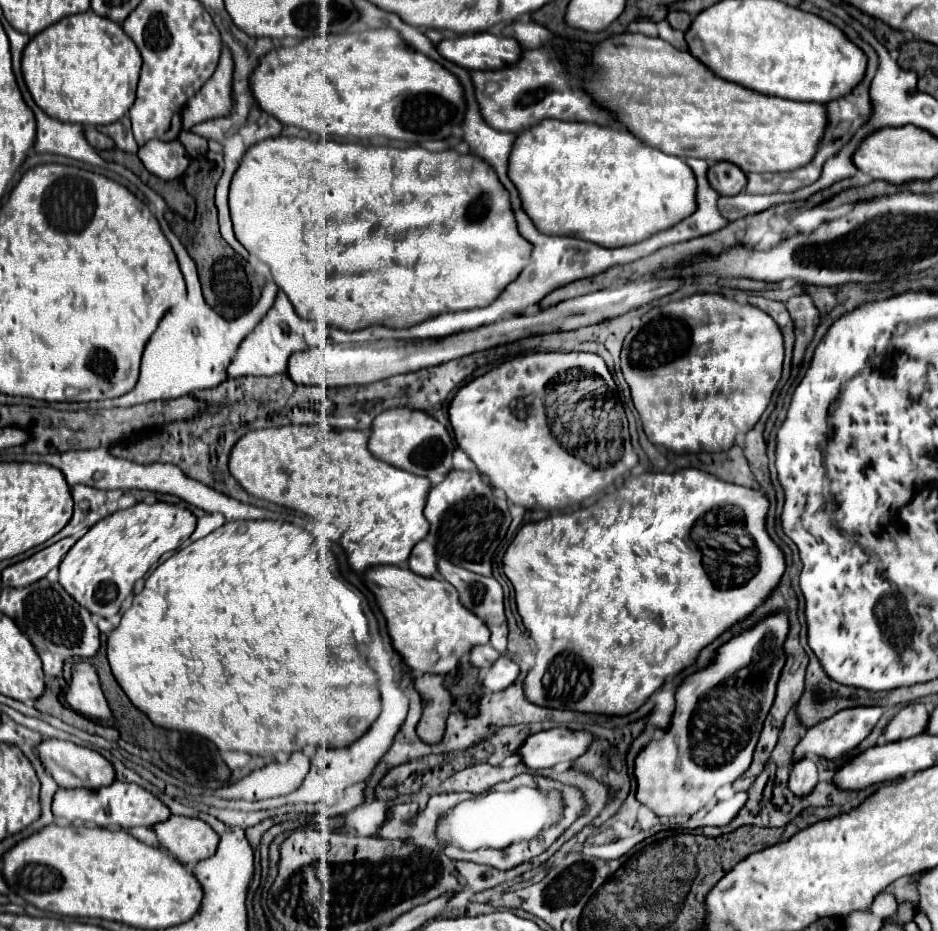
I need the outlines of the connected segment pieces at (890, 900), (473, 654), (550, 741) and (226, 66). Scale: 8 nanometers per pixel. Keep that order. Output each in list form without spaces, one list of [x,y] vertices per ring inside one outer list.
[[[881,892],[875,900],[873,900],[873,904],[871,904],[871,908],[869,908],[869,912],[859,912],[859,914],[895,914],[897,912],[897,900],[895,900],[895,896],[891,896],[889,892]]]
[[[489,644],[487,646],[475,646],[471,648],[469,652],[469,660],[473,666],[477,666],[479,670],[487,670],[491,668],[491,664],[499,658],[499,654],[495,652],[495,648],[491,648]]]
[[[551,728],[545,732],[529,734],[519,746],[521,762],[531,770],[551,768],[559,762],[573,762],[591,746],[589,732],[573,732],[569,728]]]
[[[225,46],[219,66],[211,80],[185,105],[182,113],[183,130],[190,130],[195,124],[231,113],[233,108],[231,74],[233,60],[229,48]]]

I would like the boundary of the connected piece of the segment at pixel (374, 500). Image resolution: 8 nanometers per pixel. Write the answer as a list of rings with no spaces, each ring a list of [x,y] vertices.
[[[279,426],[247,432],[231,450],[229,472],[241,484],[245,492],[261,500],[303,512],[307,516],[327,516],[327,508],[335,512],[345,524],[343,548],[347,552],[349,566],[363,574],[371,566],[379,564],[401,564],[409,558],[413,546],[425,538],[429,532],[429,522],[423,516],[427,492],[431,488],[429,480],[423,476],[413,476],[401,468],[385,464],[383,460],[371,456],[367,450],[367,436],[361,430],[335,430],[329,426]]]

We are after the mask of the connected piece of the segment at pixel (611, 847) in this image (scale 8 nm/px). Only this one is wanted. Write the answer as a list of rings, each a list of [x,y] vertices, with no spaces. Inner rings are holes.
[[[649,830],[647,832],[637,832],[629,838],[621,838],[621,840],[615,840],[615,842],[609,842],[609,844],[601,844],[601,846],[585,846],[583,848],[583,854],[589,854],[589,856],[595,856],[595,858],[603,858],[603,860],[613,860],[613,858],[621,858],[623,854],[627,854],[637,842],[641,842],[643,838],[649,836]]]

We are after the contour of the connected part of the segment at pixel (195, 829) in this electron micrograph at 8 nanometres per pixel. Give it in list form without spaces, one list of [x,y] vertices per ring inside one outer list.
[[[169,816],[161,824],[153,824],[151,830],[157,842],[171,852],[185,868],[193,868],[199,860],[215,854],[219,838],[203,820]]]

